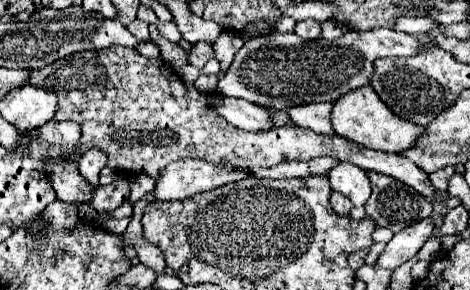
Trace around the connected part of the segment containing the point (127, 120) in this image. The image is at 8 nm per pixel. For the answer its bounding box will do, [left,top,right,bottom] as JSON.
[29,46,435,198]

